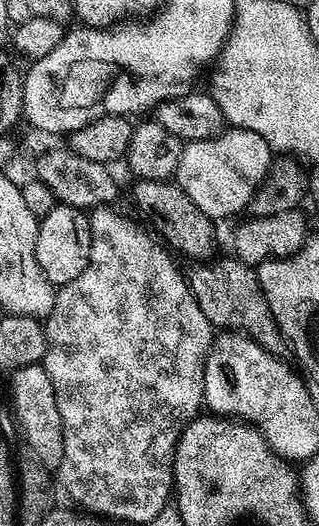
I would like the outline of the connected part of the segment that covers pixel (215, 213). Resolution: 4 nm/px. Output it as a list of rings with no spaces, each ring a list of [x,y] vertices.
[[[226,128],[213,138],[183,145],[176,181],[200,212],[215,220],[230,218],[249,207],[251,198],[272,168],[270,156],[272,149],[263,136],[244,129]]]

